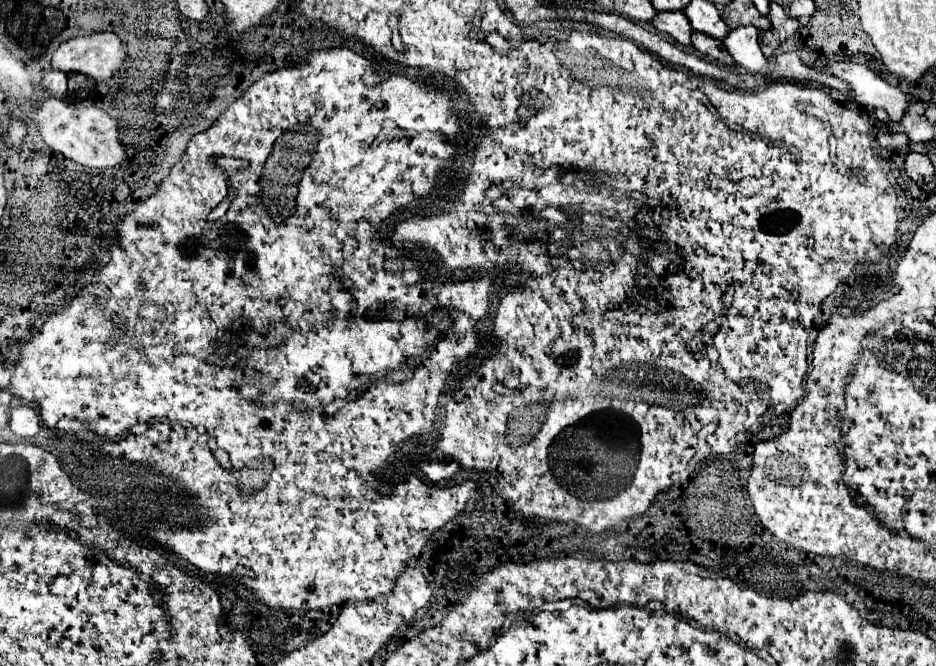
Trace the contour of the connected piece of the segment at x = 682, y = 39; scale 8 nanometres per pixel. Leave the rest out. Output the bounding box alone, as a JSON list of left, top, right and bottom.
[651,12,693,46]

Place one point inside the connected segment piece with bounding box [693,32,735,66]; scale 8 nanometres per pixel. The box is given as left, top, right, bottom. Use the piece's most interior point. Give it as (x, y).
(711, 47)

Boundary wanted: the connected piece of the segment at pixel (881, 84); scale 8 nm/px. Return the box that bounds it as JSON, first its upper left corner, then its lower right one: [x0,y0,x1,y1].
[827,62,919,122]

